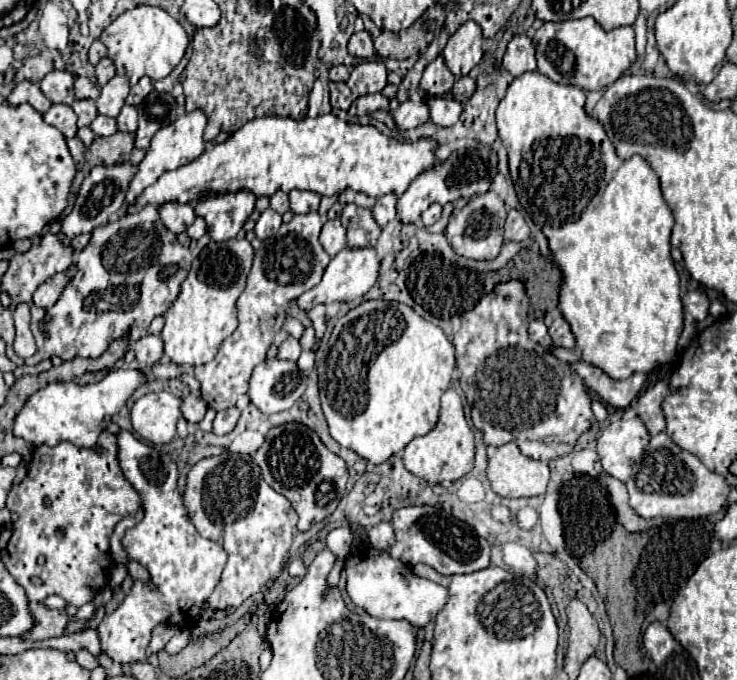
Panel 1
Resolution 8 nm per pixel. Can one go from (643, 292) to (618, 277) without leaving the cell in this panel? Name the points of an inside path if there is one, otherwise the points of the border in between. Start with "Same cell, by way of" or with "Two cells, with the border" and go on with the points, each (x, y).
Same cell, by way of (625, 288)

